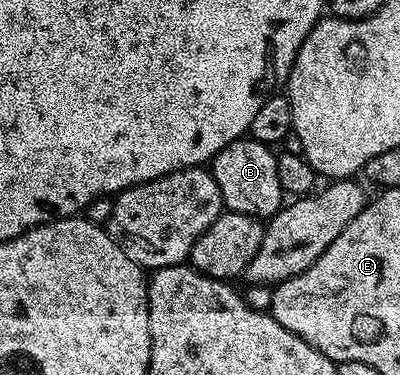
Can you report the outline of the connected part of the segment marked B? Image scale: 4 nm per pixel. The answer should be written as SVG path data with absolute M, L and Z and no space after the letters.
M243 137L229 143L212 160L212 174L216 185L220 185L223 208L259 221L270 220L284 206L284 192L277 168L278 156L267 144L253 137Z

